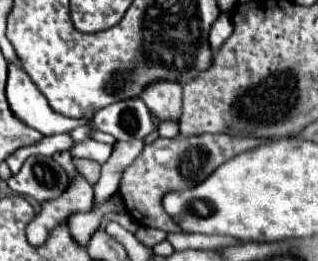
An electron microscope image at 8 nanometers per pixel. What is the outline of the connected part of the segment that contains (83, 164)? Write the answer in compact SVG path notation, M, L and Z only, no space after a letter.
M73 159L75 167L85 175L85 179L89 183L97 183L99 181L99 173L101 173L101 165L97 161L91 161L91 159Z

